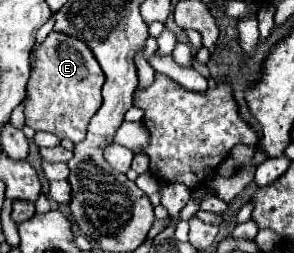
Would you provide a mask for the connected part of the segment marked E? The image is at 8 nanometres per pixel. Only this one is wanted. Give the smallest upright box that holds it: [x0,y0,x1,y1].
[24,31,104,143]

